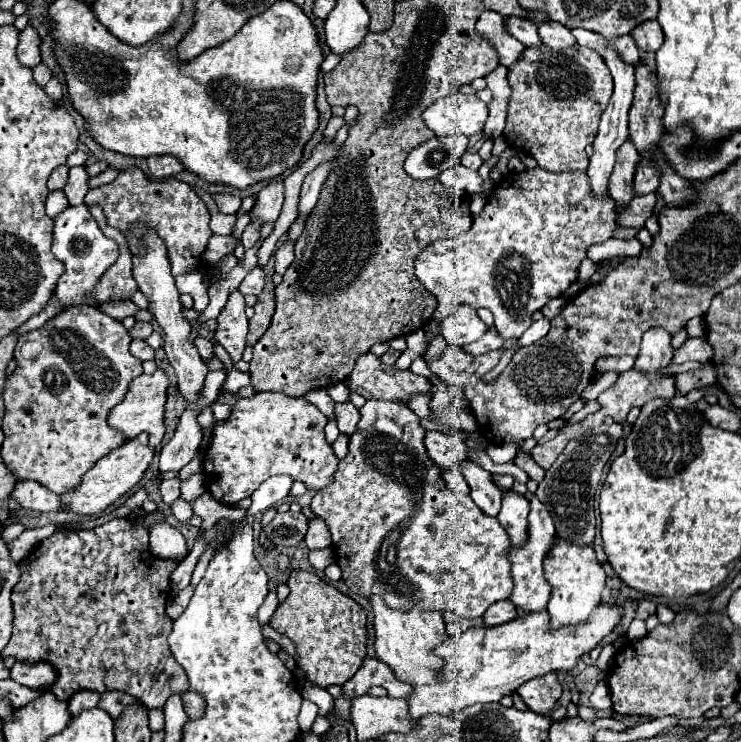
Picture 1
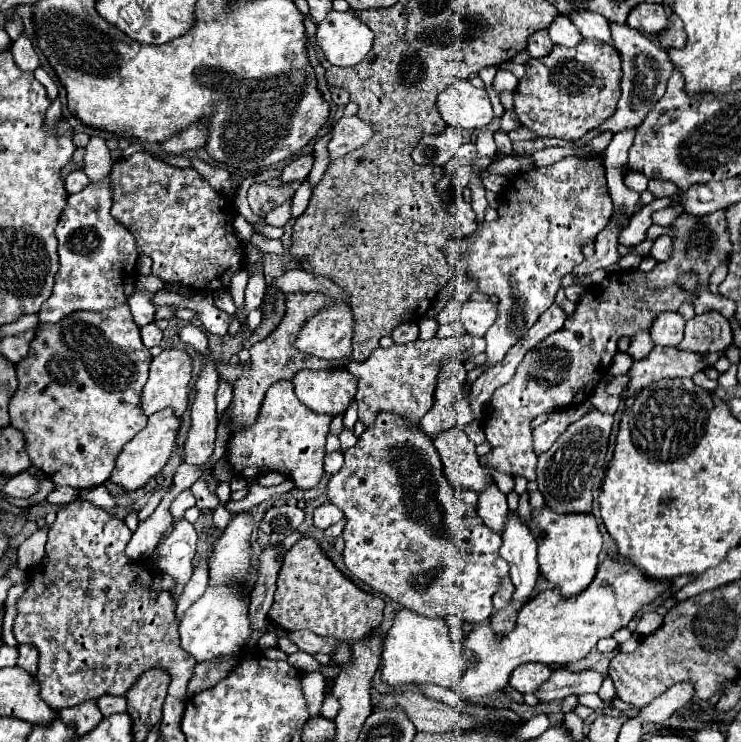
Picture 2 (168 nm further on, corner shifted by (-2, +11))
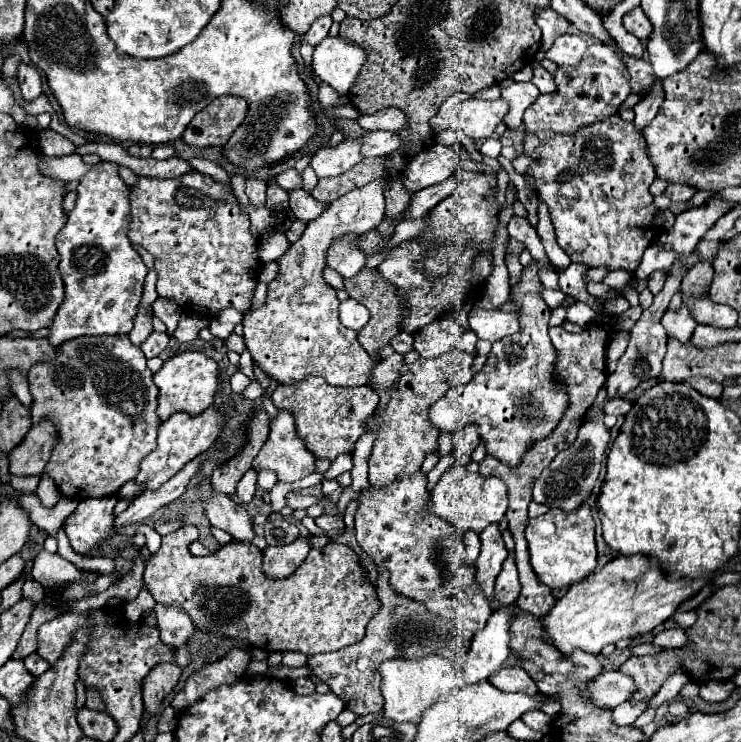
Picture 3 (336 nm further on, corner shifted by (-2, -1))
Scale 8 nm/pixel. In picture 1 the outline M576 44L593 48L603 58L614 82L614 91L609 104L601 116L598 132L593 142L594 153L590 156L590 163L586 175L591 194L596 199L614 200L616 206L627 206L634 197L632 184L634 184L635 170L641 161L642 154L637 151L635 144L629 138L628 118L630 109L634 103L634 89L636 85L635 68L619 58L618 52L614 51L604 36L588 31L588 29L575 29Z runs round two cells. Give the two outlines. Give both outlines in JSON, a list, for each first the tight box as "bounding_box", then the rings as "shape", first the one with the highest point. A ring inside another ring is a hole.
[{"bounding_box":[575,29,636,201],"shape":[[[575,29],[576,44],[579,46],[593,48],[596,53],[599,53],[600,58],[603,58],[614,82],[614,91],[610,97],[609,104],[601,116],[598,132],[593,142],[594,153],[590,156],[590,163],[586,175],[588,176],[588,186],[591,194],[596,199],[610,201],[612,200],[609,192],[609,177],[612,173],[613,166],[616,159],[616,151],[623,145],[625,140],[629,138],[628,132],[628,118],[630,116],[630,109],[634,103],[634,89],[636,85],[635,68],[631,64],[625,63],[619,58],[618,52],[614,51],[608,44],[608,40],[604,36],[588,31],[588,29]]]},{"bounding_box":[609,139,642,206],"shape":[[[631,139],[625,140],[616,151],[615,164],[609,177],[609,192],[616,206],[627,206],[634,197],[635,170],[641,161],[642,154],[637,151]]]}]

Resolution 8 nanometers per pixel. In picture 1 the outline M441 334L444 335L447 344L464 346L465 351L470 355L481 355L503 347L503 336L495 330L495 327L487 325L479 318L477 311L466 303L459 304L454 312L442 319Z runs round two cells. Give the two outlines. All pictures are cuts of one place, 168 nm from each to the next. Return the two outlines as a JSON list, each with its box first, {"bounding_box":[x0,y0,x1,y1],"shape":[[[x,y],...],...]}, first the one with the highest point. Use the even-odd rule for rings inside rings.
[{"bounding_box":[440,303,488,346],"shape":[[[463,303],[459,304],[447,318],[442,319],[440,331],[447,344],[467,346],[481,339],[481,336],[488,331],[488,327],[471,305]]]},{"bounding_box":[464,327,503,355],"shape":[[[488,327],[488,331],[481,336],[481,339],[464,346],[465,351],[470,355],[481,355],[503,347],[503,336],[495,330],[495,327]]]}]

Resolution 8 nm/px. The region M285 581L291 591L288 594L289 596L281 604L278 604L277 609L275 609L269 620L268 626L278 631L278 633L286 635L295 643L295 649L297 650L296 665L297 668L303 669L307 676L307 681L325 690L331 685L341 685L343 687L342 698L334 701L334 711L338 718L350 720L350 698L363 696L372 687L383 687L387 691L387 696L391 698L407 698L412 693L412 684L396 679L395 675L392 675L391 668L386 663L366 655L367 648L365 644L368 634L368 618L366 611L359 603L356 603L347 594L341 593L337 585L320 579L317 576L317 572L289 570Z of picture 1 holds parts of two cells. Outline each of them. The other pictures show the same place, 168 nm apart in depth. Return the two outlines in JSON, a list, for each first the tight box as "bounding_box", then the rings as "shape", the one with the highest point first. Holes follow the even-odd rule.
[{"bounding_box":[268,570,367,690],"shape":[[[289,570],[286,584],[291,591],[289,596],[278,604],[277,609],[273,612],[268,626],[278,633],[286,635],[293,643],[297,650],[297,668],[303,669],[307,676],[307,681],[314,683],[317,687],[327,690],[331,685],[341,685],[349,681],[366,657],[367,648],[367,614],[364,608],[356,603],[353,598],[344,595],[339,591],[337,585],[329,581],[322,580],[317,576],[317,572],[306,570]]]},{"bounding_box":[334,655,413,720],"shape":[[[366,655],[357,673],[342,686],[342,698],[334,701],[334,711],[338,718],[350,720],[350,698],[363,696],[375,686],[383,687],[387,691],[387,696],[391,698],[407,698],[413,689],[412,684],[396,679],[386,663]]]}]

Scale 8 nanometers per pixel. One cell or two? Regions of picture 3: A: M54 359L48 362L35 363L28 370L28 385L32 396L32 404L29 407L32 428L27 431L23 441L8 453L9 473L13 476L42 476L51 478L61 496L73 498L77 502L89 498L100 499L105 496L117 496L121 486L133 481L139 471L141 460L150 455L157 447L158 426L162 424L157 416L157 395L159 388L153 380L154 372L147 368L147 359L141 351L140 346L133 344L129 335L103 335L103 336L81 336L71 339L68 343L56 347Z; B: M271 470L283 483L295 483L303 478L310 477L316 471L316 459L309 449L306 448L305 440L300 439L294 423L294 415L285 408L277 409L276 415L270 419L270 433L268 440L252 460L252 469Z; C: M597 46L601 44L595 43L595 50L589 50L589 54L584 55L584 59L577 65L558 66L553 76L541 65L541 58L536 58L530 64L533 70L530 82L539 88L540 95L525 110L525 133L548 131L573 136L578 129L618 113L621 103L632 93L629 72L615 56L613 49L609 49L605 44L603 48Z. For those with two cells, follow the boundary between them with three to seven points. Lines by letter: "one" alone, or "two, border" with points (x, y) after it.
A: two, border (32, 426), (41, 420), (48, 420), (55, 428), (55, 442), (43, 466), (42, 474)
B: one
C: two, border (552, 76), (555, 90), (540, 93)

